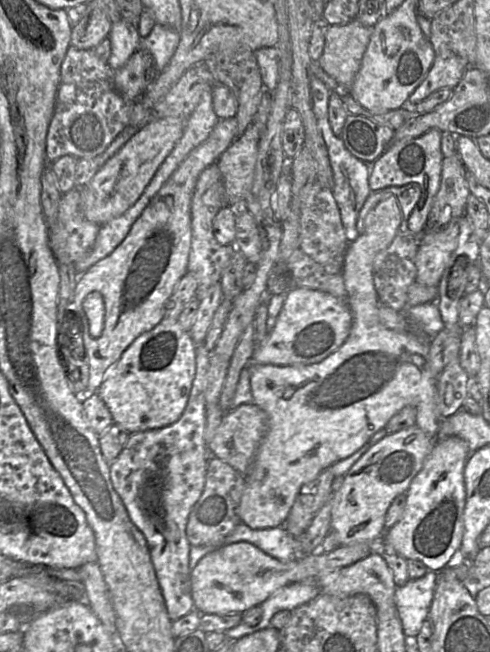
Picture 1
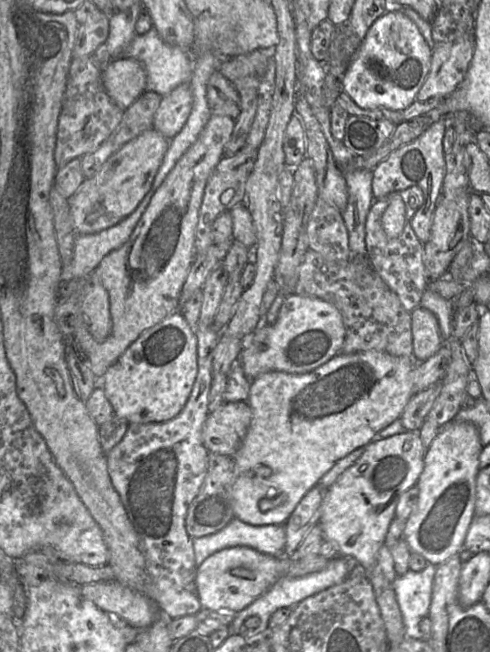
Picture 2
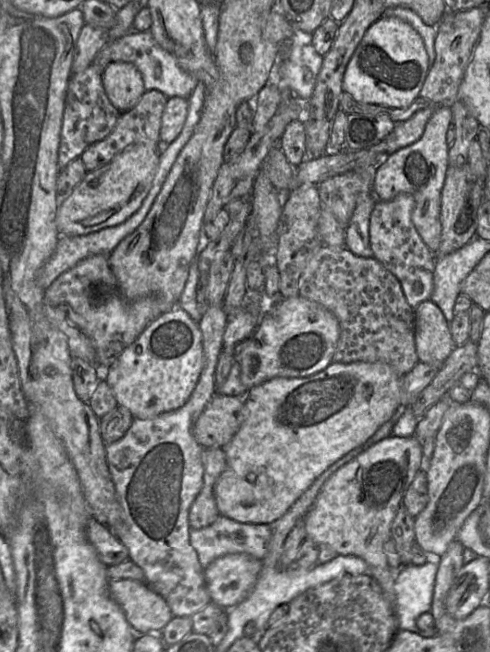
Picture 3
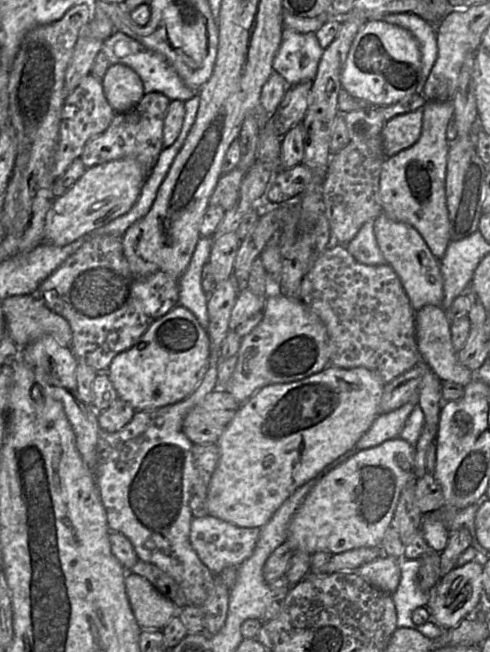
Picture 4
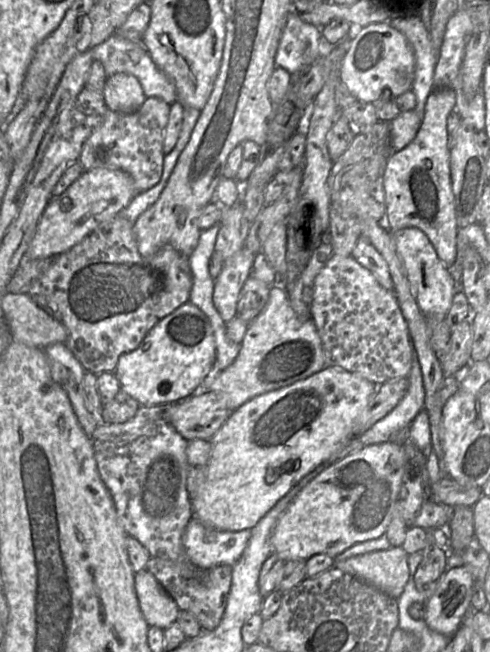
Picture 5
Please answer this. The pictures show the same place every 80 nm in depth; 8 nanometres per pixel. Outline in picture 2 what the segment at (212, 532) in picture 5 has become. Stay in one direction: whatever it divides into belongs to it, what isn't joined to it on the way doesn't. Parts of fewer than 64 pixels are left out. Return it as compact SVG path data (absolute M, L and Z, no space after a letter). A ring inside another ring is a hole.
M236 518L214 534L192 539L197 566L213 553L235 546L246 546L263 554L281 557L285 542L284 525L253 526Z

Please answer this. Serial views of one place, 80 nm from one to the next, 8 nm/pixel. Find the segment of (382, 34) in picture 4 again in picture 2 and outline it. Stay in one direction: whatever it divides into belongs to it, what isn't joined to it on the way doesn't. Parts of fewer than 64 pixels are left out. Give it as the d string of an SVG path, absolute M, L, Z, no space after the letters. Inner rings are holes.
M391 6L391 9L386 11L383 15L375 20L375 22L371 25L369 30L367 31L364 39L362 40L361 44L359 45L358 49L356 50L353 58L351 59L346 72L342 77L342 91L348 94L353 101L362 108L378 108L384 107L390 110L397 110L402 111L408 108L416 98L416 94L418 93L419 89L423 85L426 76L430 69L431 63L431 49L428 46L427 42L425 41L424 37L420 33L416 24L408 18L399 7L409 7L409 6Z

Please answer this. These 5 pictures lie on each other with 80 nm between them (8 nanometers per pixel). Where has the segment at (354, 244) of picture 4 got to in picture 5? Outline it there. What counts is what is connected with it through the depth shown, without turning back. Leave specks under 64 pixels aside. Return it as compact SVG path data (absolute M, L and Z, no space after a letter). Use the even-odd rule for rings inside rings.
M359 237L351 256L359 264L368 269L383 288L394 291L388 263L366 238Z

